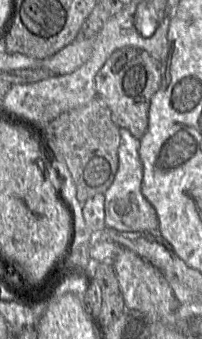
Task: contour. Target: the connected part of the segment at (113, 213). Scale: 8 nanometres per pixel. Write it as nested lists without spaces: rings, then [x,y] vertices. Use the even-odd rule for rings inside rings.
[[[120,128],[120,138],[118,170],[113,183],[104,193],[105,225],[119,231],[158,233],[158,215],[142,194],[143,165],[139,155],[140,140],[125,128]]]

